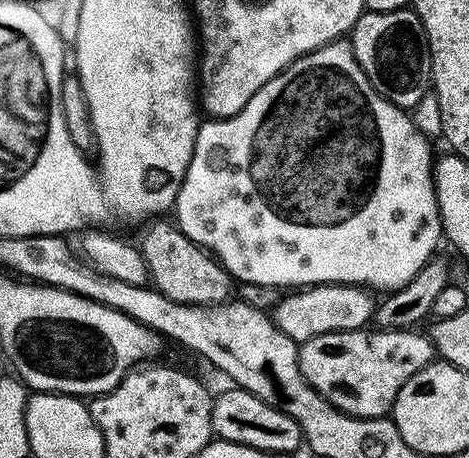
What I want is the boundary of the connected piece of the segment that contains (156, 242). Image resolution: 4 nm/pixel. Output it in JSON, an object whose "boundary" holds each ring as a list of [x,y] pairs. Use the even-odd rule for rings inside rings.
{"boundary":[[[156,218],[138,239],[140,254],[148,267],[151,287],[176,303],[215,305],[227,301],[234,292],[233,277],[220,265],[215,256],[204,251],[175,223],[167,224],[164,218]]]}

